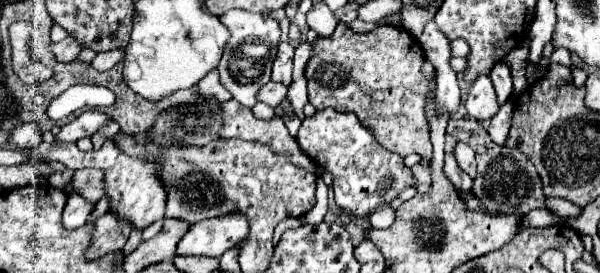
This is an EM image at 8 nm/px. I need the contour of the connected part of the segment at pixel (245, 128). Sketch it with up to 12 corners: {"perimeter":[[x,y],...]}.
{"perimeter":[[230,99],[220,137],[260,141],[316,175],[280,115],[264,121]]}

